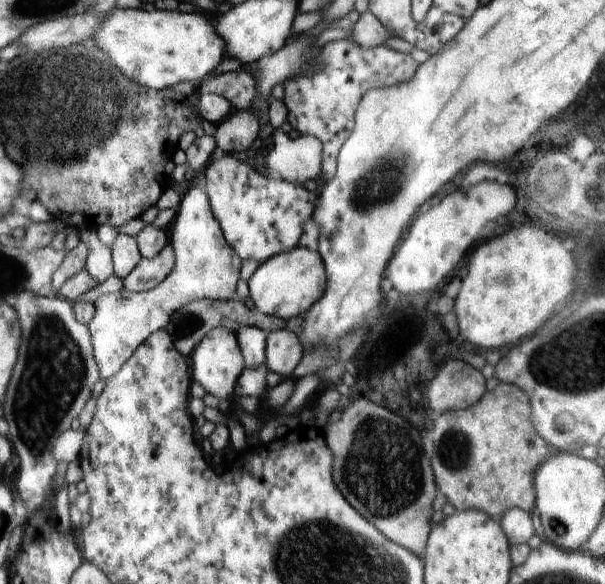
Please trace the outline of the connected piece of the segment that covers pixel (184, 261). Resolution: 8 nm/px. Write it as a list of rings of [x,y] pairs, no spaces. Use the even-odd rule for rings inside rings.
[[[200,187],[185,192],[182,200],[177,207],[177,215],[174,218],[172,226],[171,238],[168,244],[173,249],[173,257],[175,257],[175,264],[171,272],[161,283],[153,287],[147,292],[134,293],[122,288],[117,293],[107,293],[101,295],[95,301],[95,312],[91,322],[88,324],[88,330],[92,335],[92,346],[95,349],[96,361],[99,363],[101,379],[105,378],[110,380],[115,376],[119,369],[124,368],[124,365],[129,361],[133,353],[153,333],[160,332],[161,329],[167,328],[171,323],[171,318],[180,312],[189,301],[197,299],[208,298],[213,300],[238,300],[237,284],[240,280],[240,270],[242,261],[237,257],[237,253],[227,245],[221,232],[221,227],[217,223],[215,215],[212,213],[211,203],[209,202],[208,195]]]

